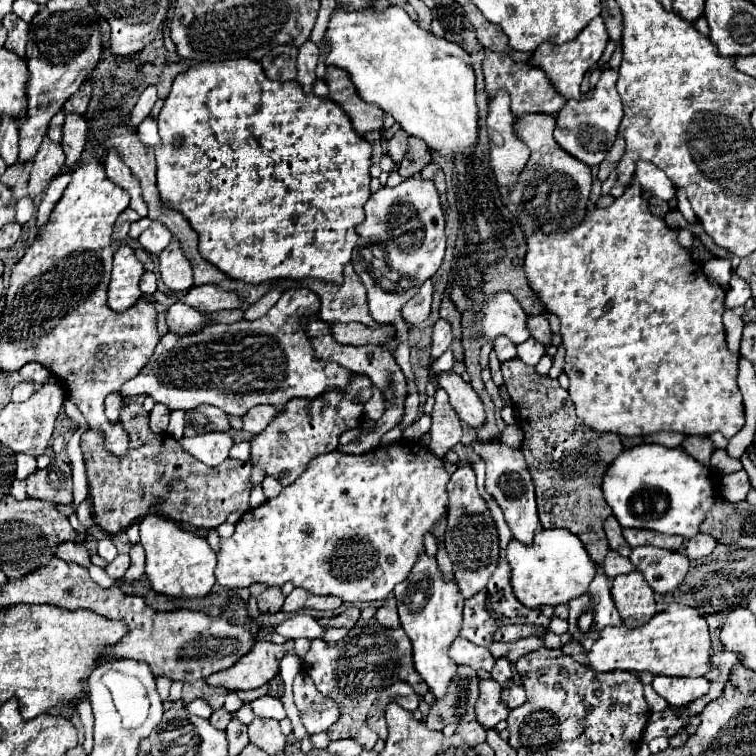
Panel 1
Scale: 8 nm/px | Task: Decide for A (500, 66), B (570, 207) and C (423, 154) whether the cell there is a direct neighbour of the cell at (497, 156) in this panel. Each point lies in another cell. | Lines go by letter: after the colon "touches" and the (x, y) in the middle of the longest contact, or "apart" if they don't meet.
A: touches (509, 100)
B: touches (528, 155)
C: apart

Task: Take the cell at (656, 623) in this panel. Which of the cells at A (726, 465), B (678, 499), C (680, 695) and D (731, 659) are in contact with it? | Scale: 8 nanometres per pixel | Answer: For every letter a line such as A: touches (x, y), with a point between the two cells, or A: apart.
A: apart
B: apart
C: touches (679, 676)
D: touches (710, 660)

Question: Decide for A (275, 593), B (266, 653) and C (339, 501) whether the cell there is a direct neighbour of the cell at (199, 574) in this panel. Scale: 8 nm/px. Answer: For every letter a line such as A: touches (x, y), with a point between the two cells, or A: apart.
A: apart
B: apart
C: touches (215, 566)

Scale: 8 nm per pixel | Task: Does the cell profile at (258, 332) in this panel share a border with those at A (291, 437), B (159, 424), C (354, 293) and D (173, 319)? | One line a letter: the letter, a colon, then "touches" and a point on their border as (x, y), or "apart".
A: touches (319, 394)
B: touches (164, 404)
C: touches (315, 293)
D: touches (187, 333)

